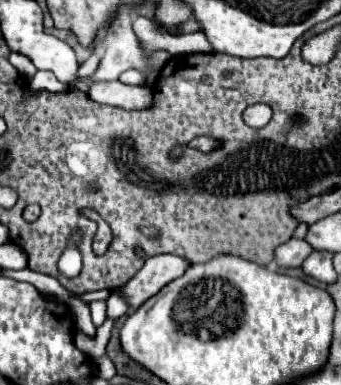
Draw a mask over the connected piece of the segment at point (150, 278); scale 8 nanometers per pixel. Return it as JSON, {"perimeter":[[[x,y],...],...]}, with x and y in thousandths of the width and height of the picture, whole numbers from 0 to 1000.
{"perimeter":[[[507,660],[449,665],[425,681],[425,691],[402,706],[402,717],[372,743],[343,748],[337,758],[355,758],[384,790],[384,805],[396,805],[413,779],[455,769],[484,738],[537,717],[554,691],[560,681],[531,665],[507,665]]]}

